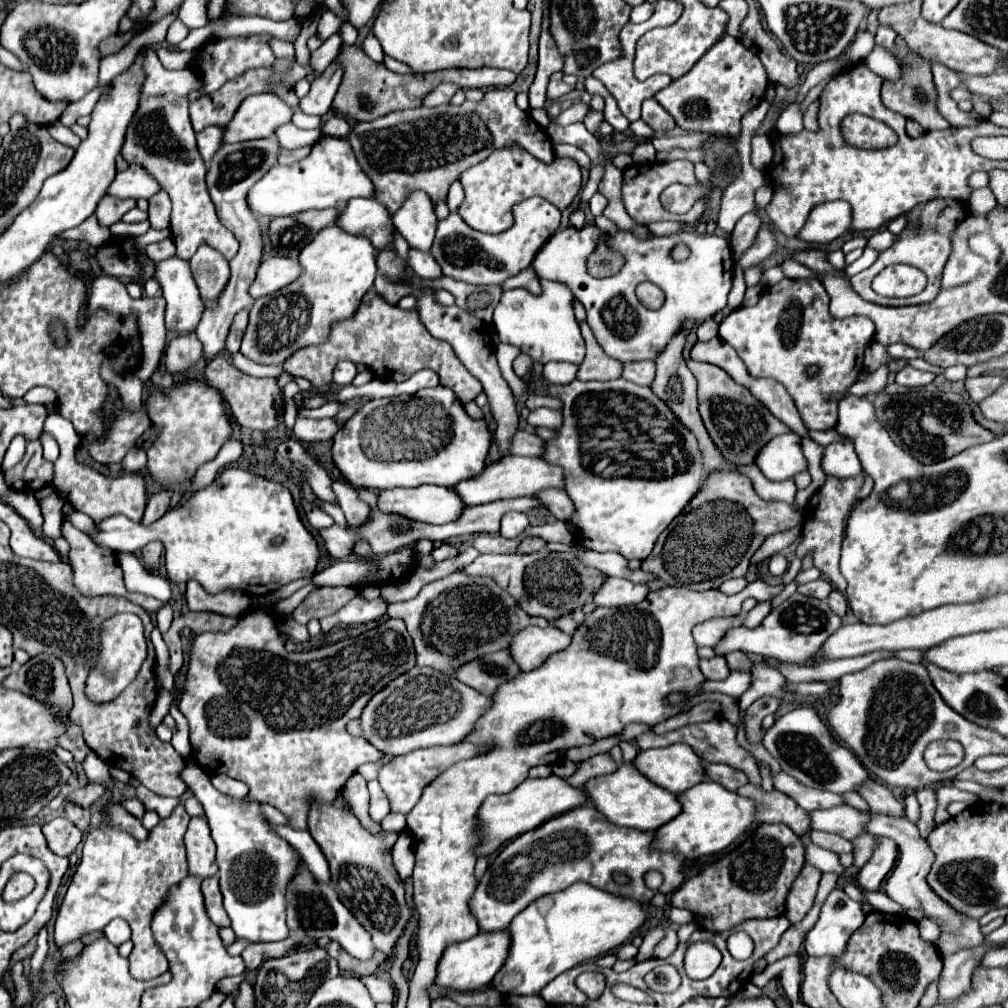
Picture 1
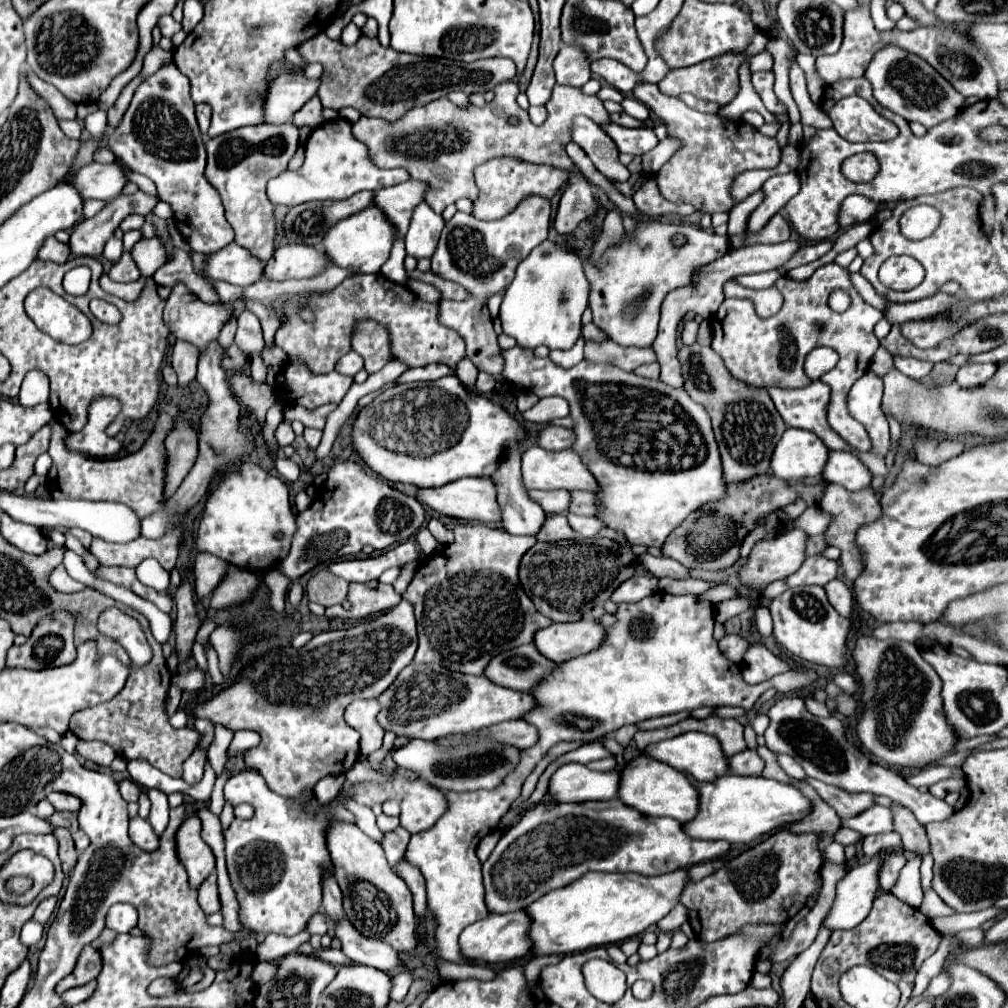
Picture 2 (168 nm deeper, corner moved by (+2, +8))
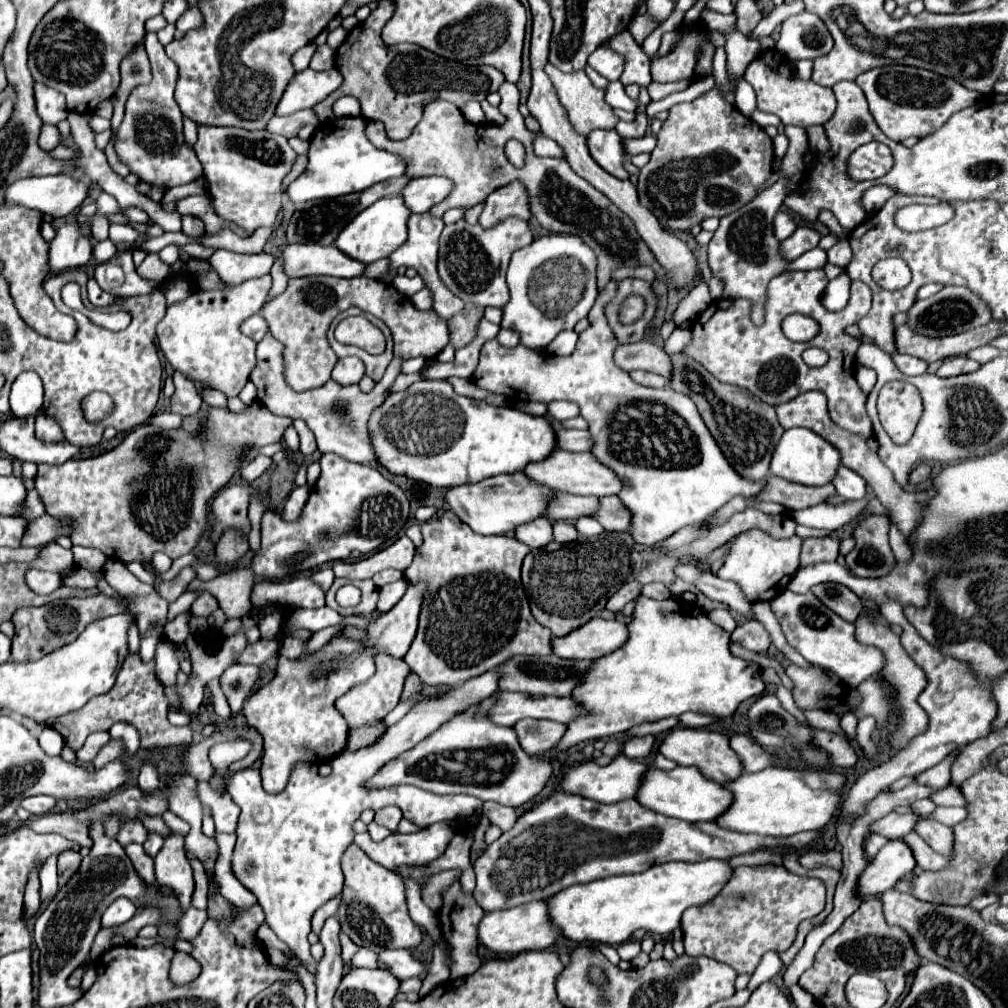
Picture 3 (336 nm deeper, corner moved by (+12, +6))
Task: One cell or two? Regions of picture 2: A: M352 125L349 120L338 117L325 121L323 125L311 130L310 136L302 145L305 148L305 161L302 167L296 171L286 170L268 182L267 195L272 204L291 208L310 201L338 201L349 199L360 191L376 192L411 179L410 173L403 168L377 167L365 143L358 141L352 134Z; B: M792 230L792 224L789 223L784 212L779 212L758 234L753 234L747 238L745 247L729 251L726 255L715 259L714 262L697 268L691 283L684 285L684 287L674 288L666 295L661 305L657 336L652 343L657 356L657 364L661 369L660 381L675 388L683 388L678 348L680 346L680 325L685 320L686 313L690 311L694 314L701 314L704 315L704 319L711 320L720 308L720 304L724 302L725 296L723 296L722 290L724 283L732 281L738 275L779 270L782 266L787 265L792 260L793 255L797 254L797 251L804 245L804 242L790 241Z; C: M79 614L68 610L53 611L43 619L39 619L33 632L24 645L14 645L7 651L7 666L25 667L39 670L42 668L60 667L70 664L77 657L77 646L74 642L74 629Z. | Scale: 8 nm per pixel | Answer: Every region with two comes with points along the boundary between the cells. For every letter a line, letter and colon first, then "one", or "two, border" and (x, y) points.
A: one
B: two, border (789, 240), (774, 243), (754, 243), (745, 246)
C: one

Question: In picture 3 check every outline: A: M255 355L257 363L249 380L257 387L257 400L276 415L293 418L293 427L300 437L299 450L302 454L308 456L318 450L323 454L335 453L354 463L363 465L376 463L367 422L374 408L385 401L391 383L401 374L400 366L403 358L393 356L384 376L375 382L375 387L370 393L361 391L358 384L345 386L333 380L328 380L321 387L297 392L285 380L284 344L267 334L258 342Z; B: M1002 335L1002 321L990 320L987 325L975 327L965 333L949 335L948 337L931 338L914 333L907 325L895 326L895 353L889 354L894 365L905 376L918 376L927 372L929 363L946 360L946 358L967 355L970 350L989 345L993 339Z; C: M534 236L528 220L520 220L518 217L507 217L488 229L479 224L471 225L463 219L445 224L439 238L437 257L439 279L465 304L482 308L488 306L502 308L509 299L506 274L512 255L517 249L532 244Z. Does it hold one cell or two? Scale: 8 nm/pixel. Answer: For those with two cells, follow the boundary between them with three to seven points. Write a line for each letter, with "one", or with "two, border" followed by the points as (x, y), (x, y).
A: two, border (293, 418), (299, 418), (305, 422), (314, 435), (317, 449)
B: two, border (895, 352), (912, 354), (925, 360), (928, 364)
C: one

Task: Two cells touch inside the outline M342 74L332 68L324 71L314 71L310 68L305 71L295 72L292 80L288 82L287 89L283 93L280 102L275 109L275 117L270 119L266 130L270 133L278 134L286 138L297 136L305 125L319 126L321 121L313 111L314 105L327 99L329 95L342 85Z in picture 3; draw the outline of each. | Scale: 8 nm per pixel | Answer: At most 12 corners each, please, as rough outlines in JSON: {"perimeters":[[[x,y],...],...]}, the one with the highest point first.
{"perimeters":[[[336,68],[295,72],[275,116],[313,108],[336,91]],[[313,108],[272,117],[270,133],[297,136],[305,125],[319,126]]]}

